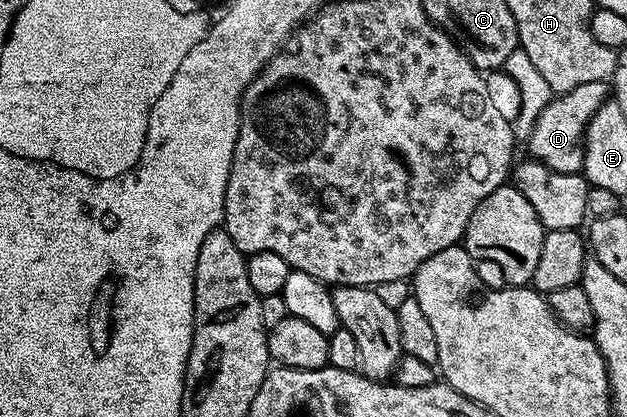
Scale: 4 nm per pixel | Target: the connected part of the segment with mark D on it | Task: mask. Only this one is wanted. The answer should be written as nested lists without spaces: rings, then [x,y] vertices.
[[[608,81],[585,82],[585,86],[577,86],[577,90],[569,90],[556,95],[541,110],[532,132],[525,140],[530,159],[540,160],[549,170],[557,170],[561,174],[582,173],[583,170],[583,134],[587,123],[597,114],[599,107],[609,99]]]

